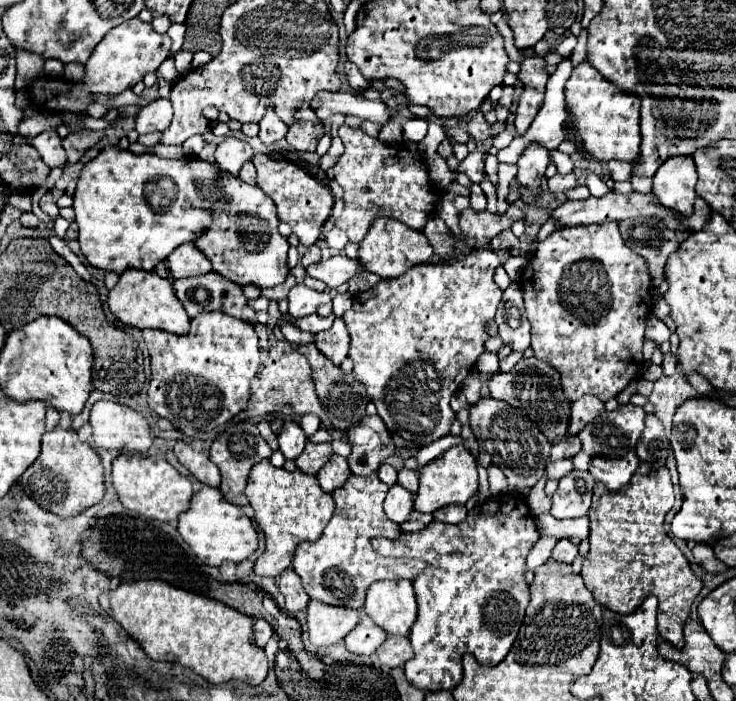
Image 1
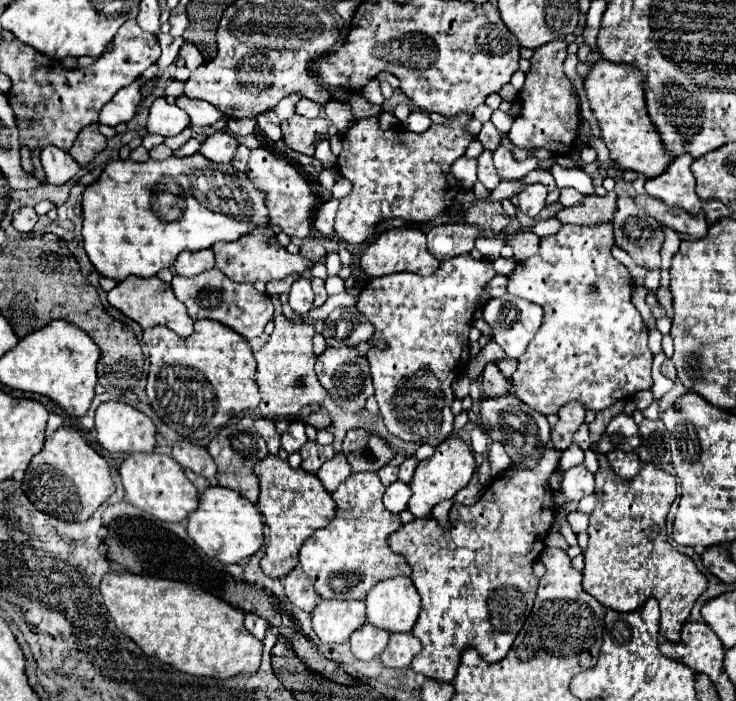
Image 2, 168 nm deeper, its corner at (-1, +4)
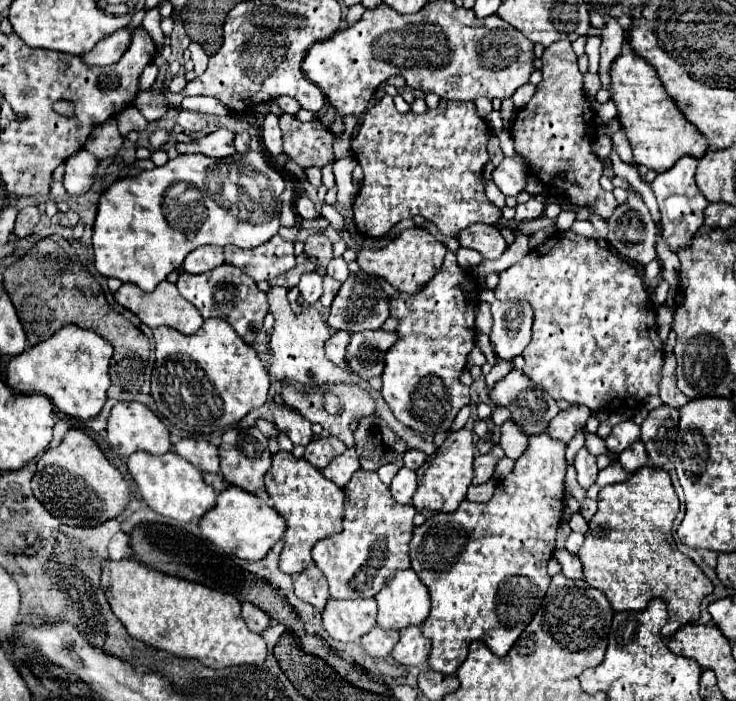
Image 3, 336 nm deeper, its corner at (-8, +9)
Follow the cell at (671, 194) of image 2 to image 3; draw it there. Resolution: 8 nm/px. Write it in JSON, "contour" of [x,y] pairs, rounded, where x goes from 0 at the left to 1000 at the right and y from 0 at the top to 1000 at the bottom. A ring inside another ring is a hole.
{"contour":[[[925,224],[909,244],[895,247],[885,261],[885,270],[895,290],[901,344],[909,350],[914,361],[920,361],[920,355],[931,355],[933,350],[939,350],[939,341],[944,338],[947,327],[955,321],[955,301],[963,292],[963,287],[952,278],[944,261],[947,233],[950,230],[944,224]]]}

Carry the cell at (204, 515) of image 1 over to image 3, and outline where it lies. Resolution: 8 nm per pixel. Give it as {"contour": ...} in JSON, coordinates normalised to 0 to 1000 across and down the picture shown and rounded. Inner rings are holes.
{"contour":[[[314,692],[298,703],[292,726],[270,740],[270,755],[289,777],[300,780],[303,786],[317,789],[333,800],[352,800],[368,786],[376,772],[385,769],[390,743],[385,743],[385,738],[352,709]]]}

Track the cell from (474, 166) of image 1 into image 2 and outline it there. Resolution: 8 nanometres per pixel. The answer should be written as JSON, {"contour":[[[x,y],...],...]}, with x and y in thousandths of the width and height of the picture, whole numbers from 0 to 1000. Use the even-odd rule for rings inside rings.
{"contour":[[[658,214],[652,223],[649,223],[649,257],[663,268],[663,271],[671,271],[677,262],[679,262],[679,251],[674,248],[671,237],[668,237],[668,217],[666,214]]]}

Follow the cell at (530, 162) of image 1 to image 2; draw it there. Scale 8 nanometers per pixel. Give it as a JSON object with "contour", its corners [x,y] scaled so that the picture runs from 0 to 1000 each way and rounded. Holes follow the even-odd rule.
{"contour":[[[734,260],[726,262],[715,262],[709,265],[707,277],[704,277],[704,288],[707,288],[707,300],[717,308],[731,308],[731,302],[742,294],[742,265]]]}

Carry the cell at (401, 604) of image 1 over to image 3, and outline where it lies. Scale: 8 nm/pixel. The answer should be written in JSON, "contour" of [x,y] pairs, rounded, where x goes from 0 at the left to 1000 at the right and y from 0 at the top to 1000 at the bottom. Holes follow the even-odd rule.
{"contour":[[[561,812],[537,817],[512,846],[512,892],[520,897],[548,897],[572,892],[583,877],[583,843]]]}

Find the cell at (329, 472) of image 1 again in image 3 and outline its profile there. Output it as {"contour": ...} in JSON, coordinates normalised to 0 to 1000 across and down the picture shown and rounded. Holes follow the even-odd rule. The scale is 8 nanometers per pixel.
{"contour":[[[471,641],[466,649],[455,652],[455,655],[439,669],[439,675],[442,675],[442,680],[450,683],[455,692],[469,695],[485,669],[488,669],[488,649],[482,646],[482,641]]]}

